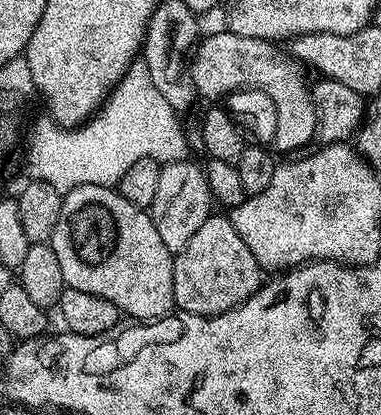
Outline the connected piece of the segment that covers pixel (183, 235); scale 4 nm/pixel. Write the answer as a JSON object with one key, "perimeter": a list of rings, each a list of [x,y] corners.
{"perimeter":[[[191,160],[168,162],[160,165],[159,171],[161,177],[157,180],[157,192],[153,195],[149,213],[165,248],[178,252],[189,244],[189,240],[193,240],[197,228],[201,228],[201,224],[205,224],[205,220],[213,213],[211,189],[204,167],[194,166]]]}

